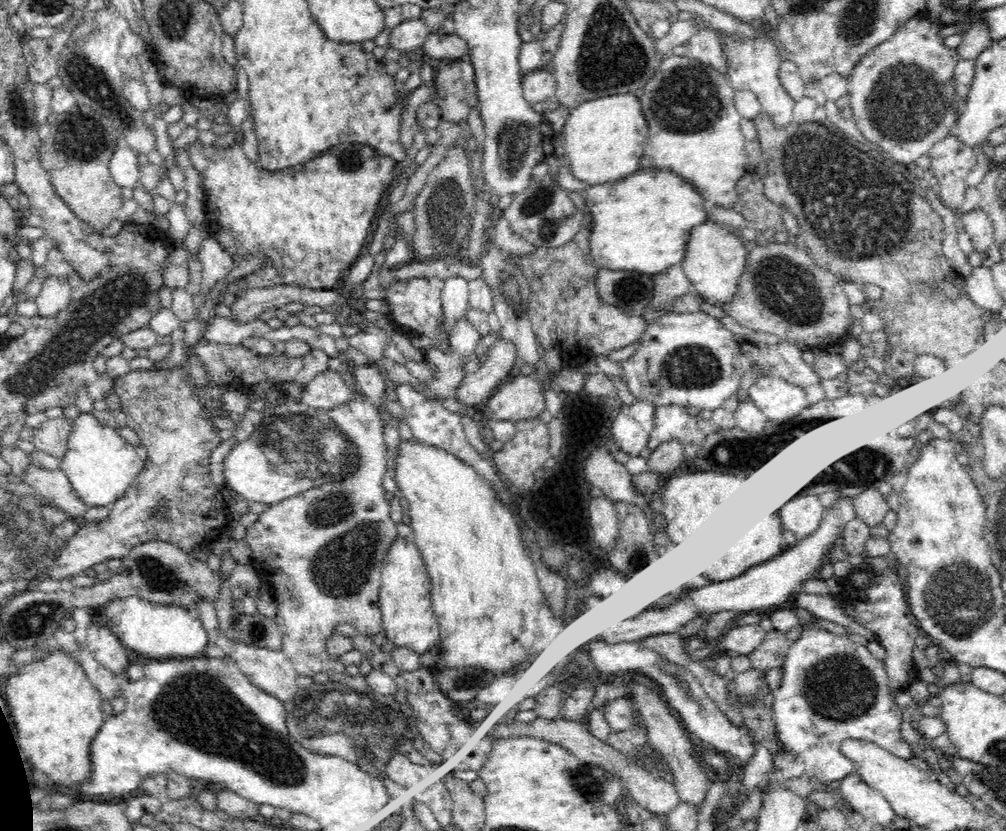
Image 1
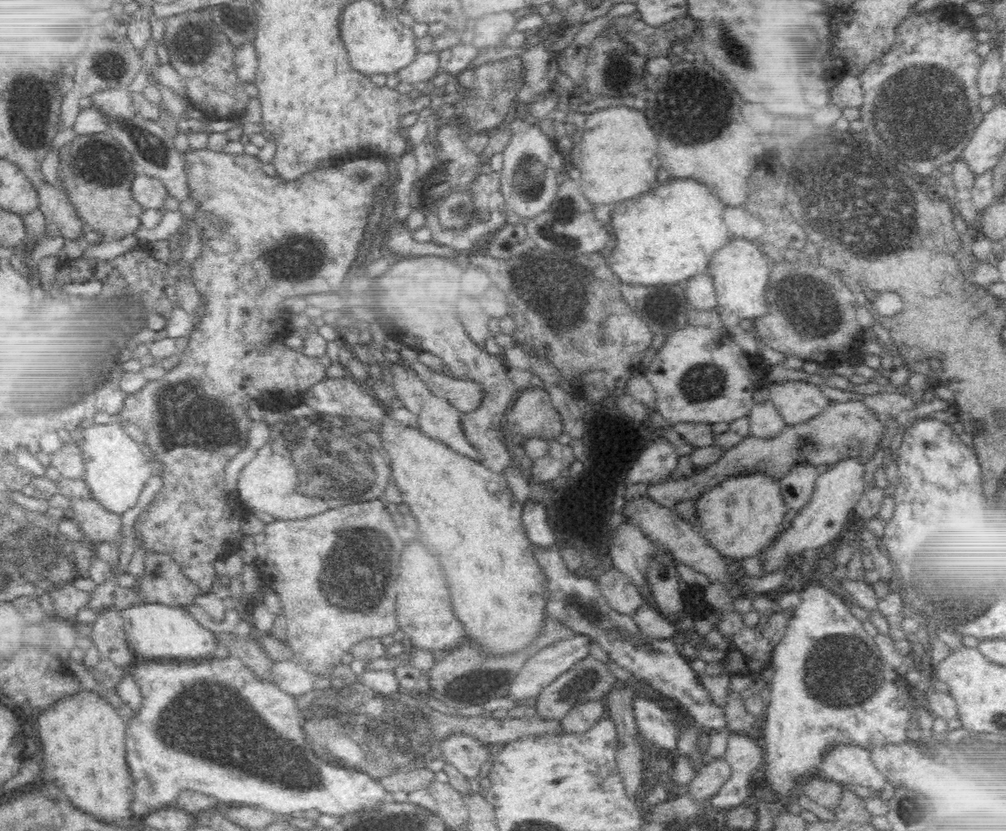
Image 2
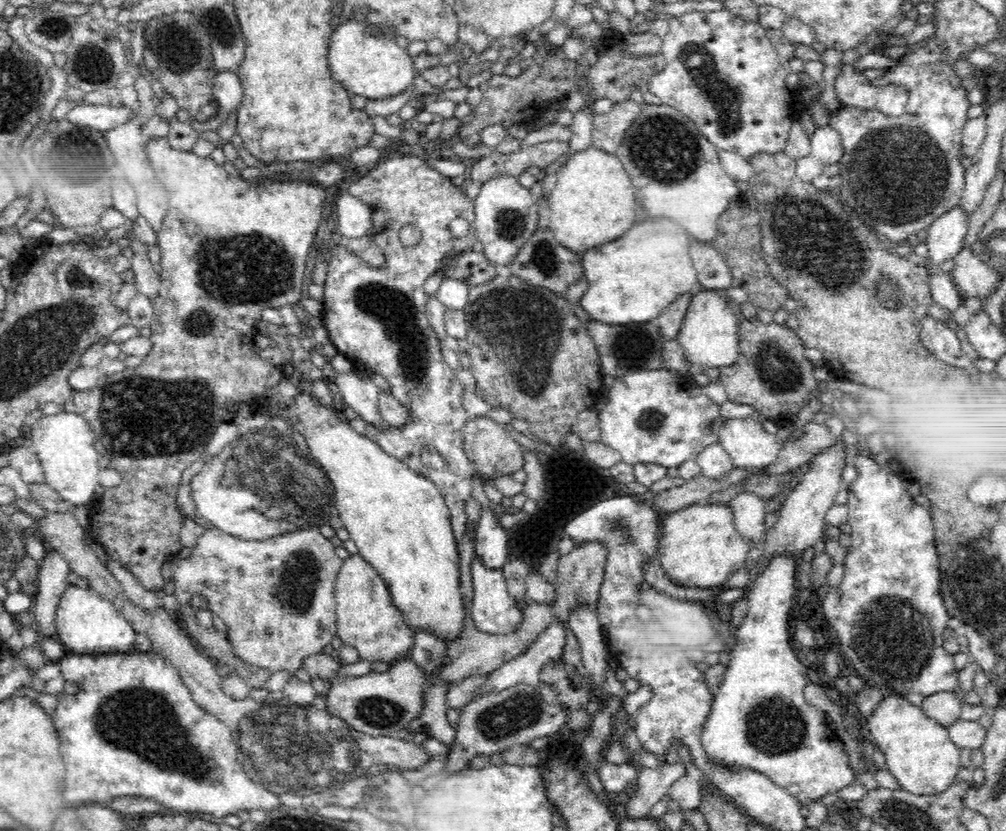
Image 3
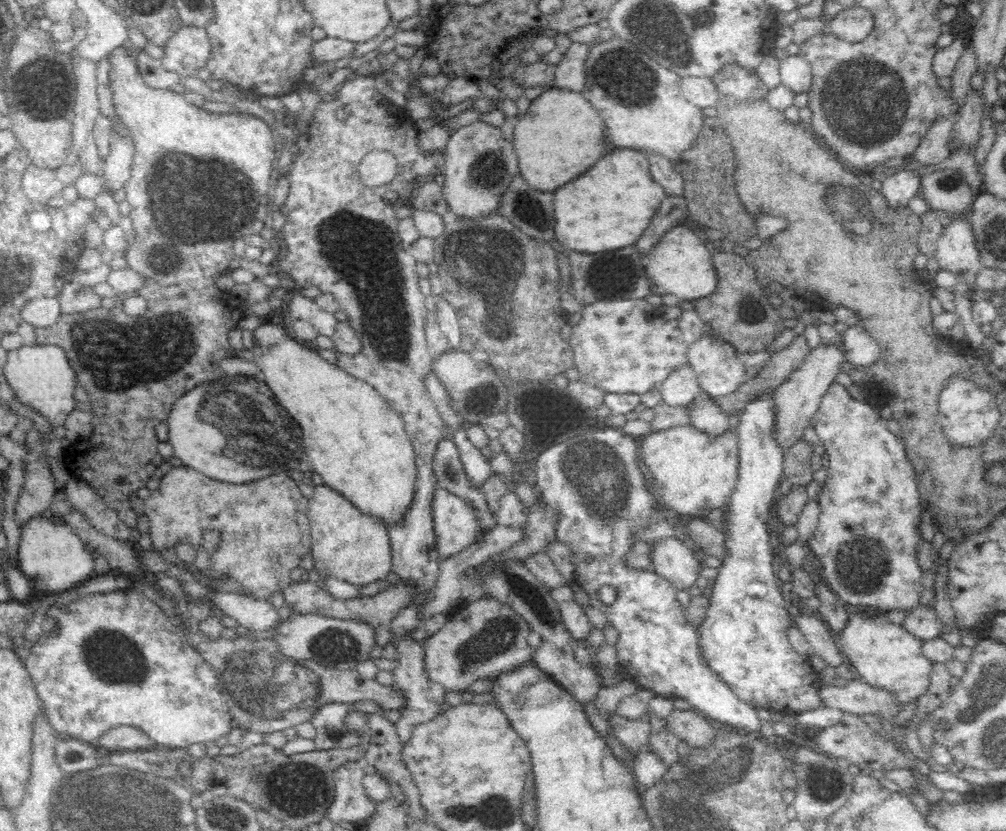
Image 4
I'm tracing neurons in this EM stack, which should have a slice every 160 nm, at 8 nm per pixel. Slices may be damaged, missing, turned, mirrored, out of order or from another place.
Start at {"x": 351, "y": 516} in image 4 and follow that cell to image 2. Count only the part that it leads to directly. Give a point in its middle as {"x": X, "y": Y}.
{"x": 424, "y": 608}

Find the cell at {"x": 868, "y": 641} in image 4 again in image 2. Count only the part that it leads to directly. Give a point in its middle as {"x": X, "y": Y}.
{"x": 991, "y": 698}

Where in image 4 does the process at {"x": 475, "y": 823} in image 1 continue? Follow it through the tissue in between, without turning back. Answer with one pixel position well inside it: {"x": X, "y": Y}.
{"x": 390, "y": 823}

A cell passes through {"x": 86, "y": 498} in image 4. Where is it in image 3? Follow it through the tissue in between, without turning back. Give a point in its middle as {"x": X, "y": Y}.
{"x": 133, "y": 588}

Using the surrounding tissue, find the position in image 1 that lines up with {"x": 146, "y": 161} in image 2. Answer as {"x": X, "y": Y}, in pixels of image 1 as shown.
{"x": 128, "y": 136}

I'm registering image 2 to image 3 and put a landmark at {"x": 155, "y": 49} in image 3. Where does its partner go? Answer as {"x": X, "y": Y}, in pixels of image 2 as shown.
{"x": 170, "y": 43}

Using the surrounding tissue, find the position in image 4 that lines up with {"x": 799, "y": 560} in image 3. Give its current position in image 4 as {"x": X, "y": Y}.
{"x": 772, "y": 492}

